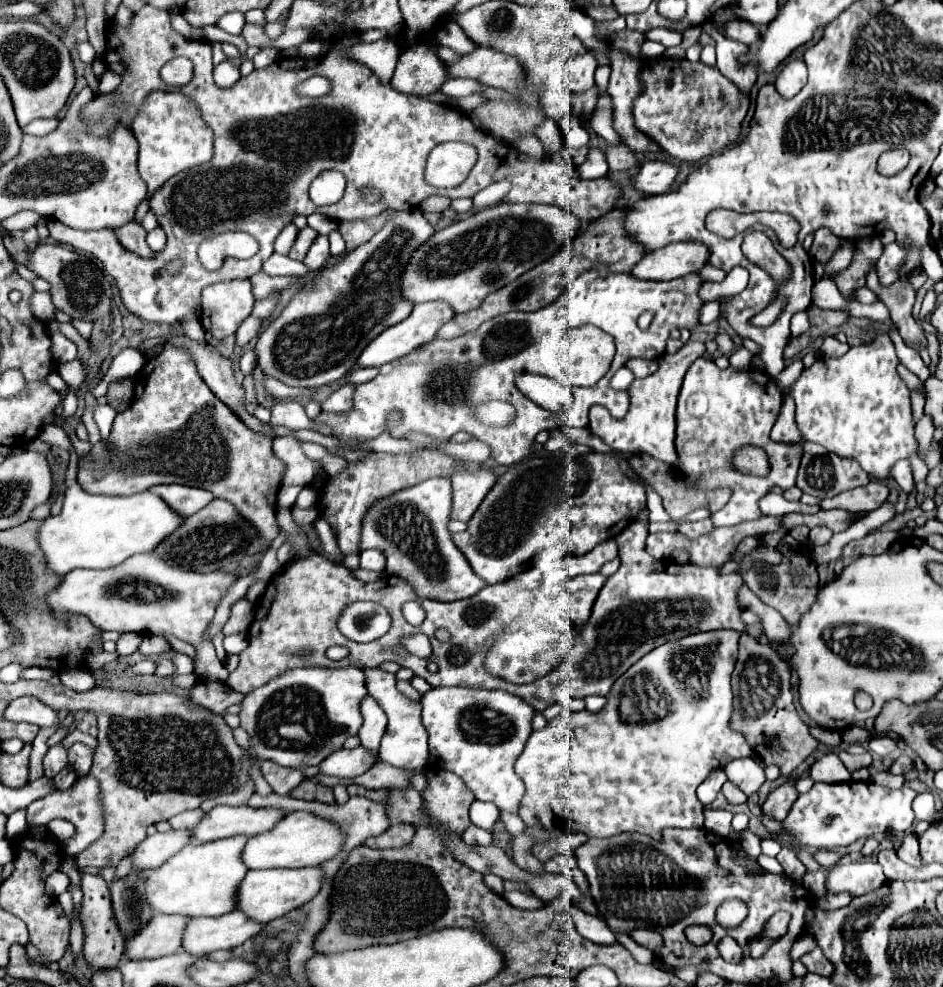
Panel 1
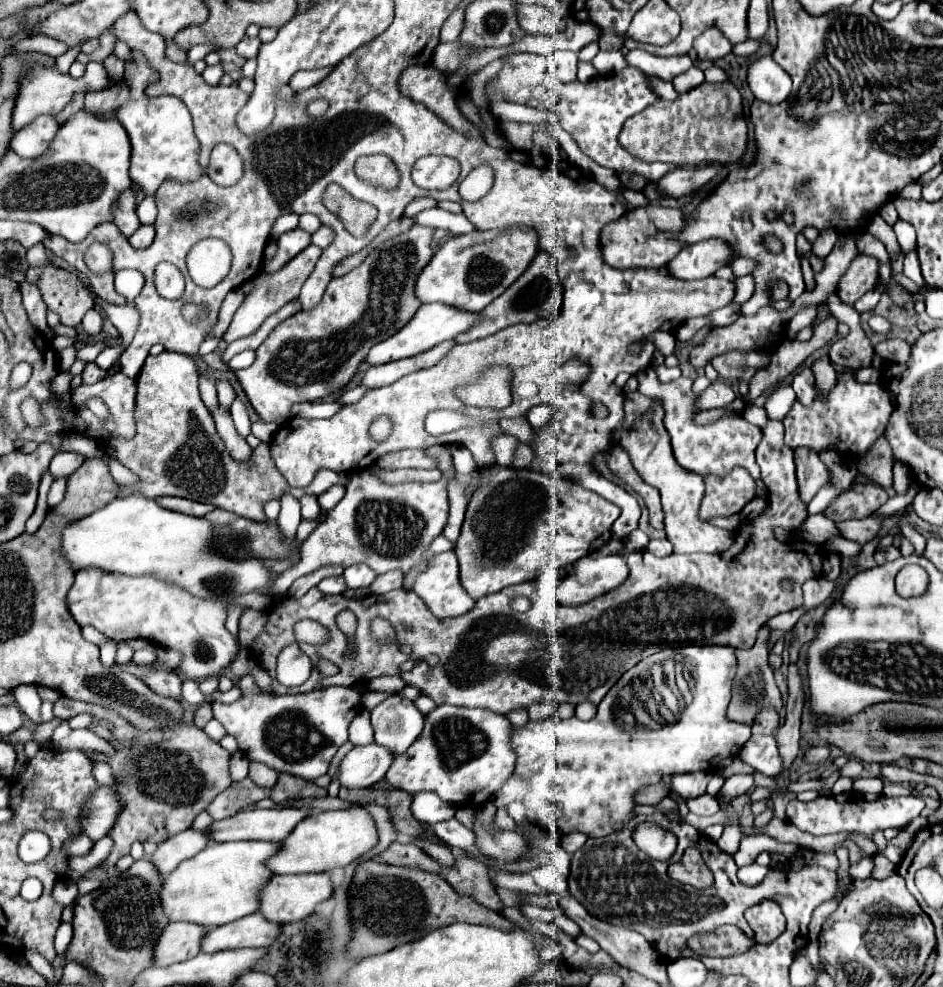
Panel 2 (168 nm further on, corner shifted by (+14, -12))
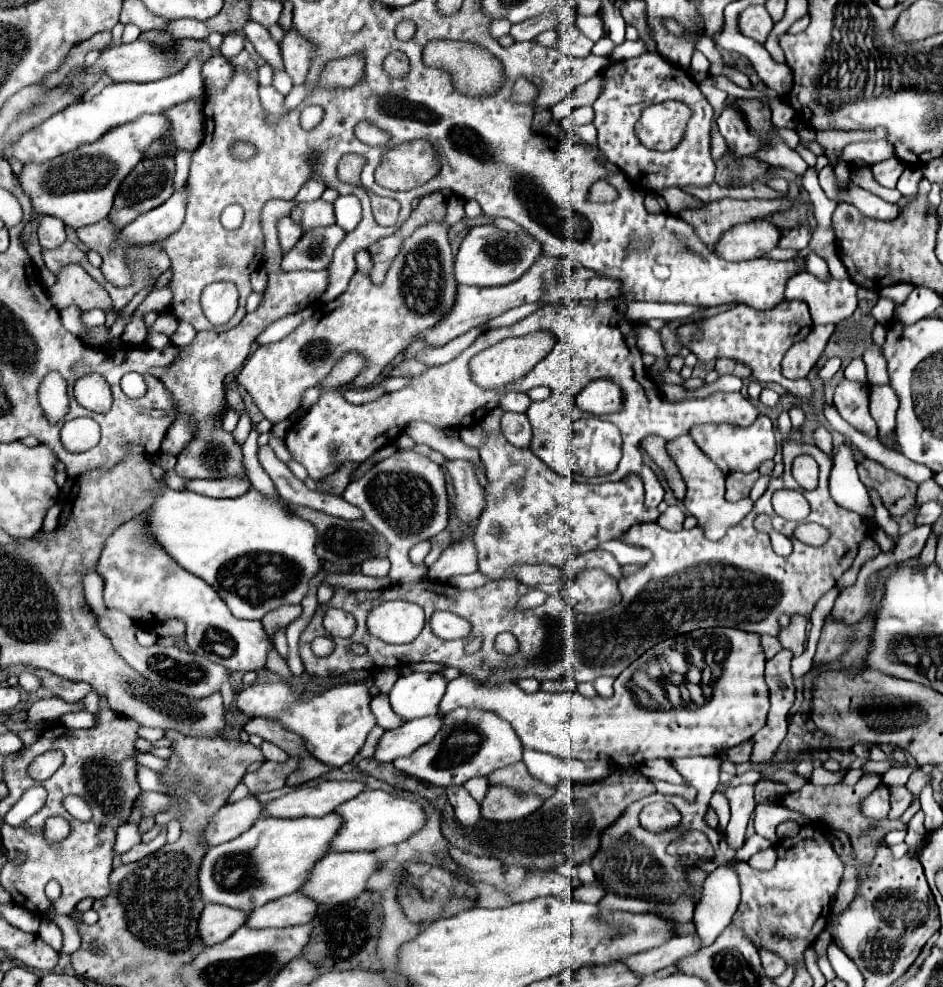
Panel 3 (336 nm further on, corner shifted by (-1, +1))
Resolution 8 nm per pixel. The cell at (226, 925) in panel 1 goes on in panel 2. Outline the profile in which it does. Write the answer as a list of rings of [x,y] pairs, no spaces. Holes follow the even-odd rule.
[[[255,912],[225,926],[209,928],[201,942],[201,952],[213,954],[233,948],[267,948],[277,938],[279,930],[279,924],[267,922]]]

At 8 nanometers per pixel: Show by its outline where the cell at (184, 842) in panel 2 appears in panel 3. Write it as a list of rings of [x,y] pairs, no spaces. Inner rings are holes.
[[[248,795],[238,803],[224,805],[212,817],[212,821],[204,833],[204,841],[210,847],[232,841],[236,835],[248,831],[264,815],[262,809],[264,809],[264,805],[254,795]]]

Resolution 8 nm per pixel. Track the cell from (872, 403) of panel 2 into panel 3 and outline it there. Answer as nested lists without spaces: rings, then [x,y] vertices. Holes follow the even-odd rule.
[[[890,385],[870,389],[870,415],[878,425],[878,437],[884,439],[896,431],[898,399]]]

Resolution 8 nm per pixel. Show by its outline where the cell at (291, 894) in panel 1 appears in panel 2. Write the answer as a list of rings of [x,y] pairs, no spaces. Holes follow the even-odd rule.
[[[325,872],[321,874],[293,874],[293,876],[273,876],[261,890],[259,890],[259,908],[257,912],[263,914],[269,922],[275,924],[289,924],[303,920],[313,914],[315,906],[327,900],[333,892],[333,884]]]

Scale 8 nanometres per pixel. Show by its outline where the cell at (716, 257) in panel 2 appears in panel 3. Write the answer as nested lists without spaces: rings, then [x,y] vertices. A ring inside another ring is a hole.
[[[750,221],[732,227],[716,243],[716,251],[728,261],[764,257],[778,247],[782,229],[770,221]]]

